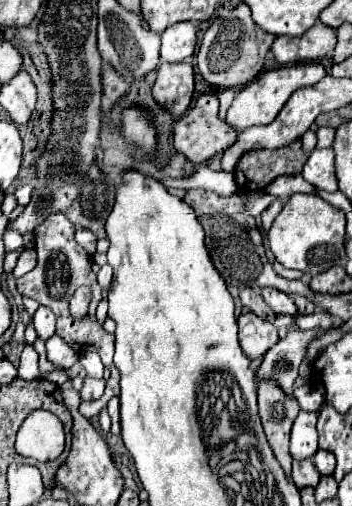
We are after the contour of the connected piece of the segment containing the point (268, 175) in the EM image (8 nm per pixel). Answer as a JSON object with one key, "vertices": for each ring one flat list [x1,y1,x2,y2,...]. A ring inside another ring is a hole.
{"vertices":[[299,141,273,151,247,151,235,167,235,181,243,191,261,191,279,175,299,175,305,159]]}

